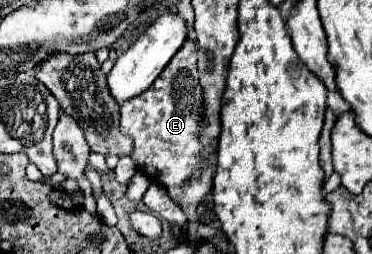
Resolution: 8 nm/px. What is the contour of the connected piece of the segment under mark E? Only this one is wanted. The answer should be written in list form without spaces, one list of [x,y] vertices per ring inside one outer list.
[[[187,41],[183,47],[173,55],[169,65],[161,71],[161,75],[155,79],[155,83],[145,91],[145,95],[139,95],[137,99],[131,99],[121,107],[121,133],[133,137],[133,151],[131,159],[135,167],[149,175],[153,183],[163,185],[169,193],[169,197],[183,209],[189,221],[199,219],[199,205],[203,199],[211,193],[211,183],[213,183],[213,161],[209,157],[203,157],[203,143],[199,141],[199,129],[203,127],[203,115],[205,115],[205,105],[203,105],[203,87],[199,83],[199,69],[197,69],[197,51],[199,45],[197,41]]]

